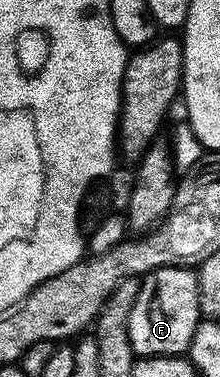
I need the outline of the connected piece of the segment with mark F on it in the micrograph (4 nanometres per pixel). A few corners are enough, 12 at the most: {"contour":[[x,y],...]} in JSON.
{"contour":[[196,272],[144,274],[131,307],[137,357],[188,350],[203,314]]}

